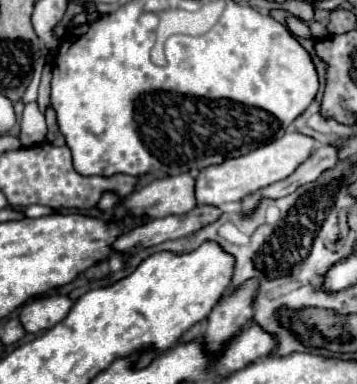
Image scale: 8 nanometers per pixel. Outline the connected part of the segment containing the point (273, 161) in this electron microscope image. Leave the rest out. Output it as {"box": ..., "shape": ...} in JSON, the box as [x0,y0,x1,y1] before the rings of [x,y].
{"box":[194,133,314,207],"shape":[[[286,133],[284,137],[280,137],[268,145],[262,145],[246,155],[224,159],[220,165],[208,165],[208,167],[200,169],[196,183],[194,183],[196,203],[219,207],[222,203],[240,201],[244,195],[254,193],[254,191],[270,185],[272,181],[280,181],[280,179],[288,177],[302,161],[306,161],[310,157],[312,147],[314,147],[314,139],[300,135],[300,133]]]}

